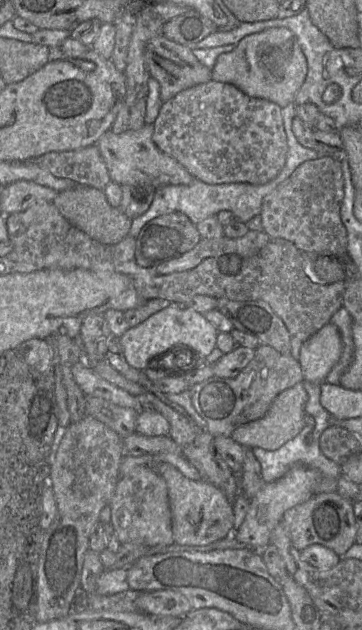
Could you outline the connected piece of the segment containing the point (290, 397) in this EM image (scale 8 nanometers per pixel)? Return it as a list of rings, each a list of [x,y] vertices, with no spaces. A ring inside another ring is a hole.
[[[299,382],[293,387],[279,393],[265,416],[240,425],[232,432],[231,437],[245,448],[260,447],[270,451],[277,450],[286,442],[297,436],[305,426],[304,407],[307,400],[308,394],[303,382]]]

